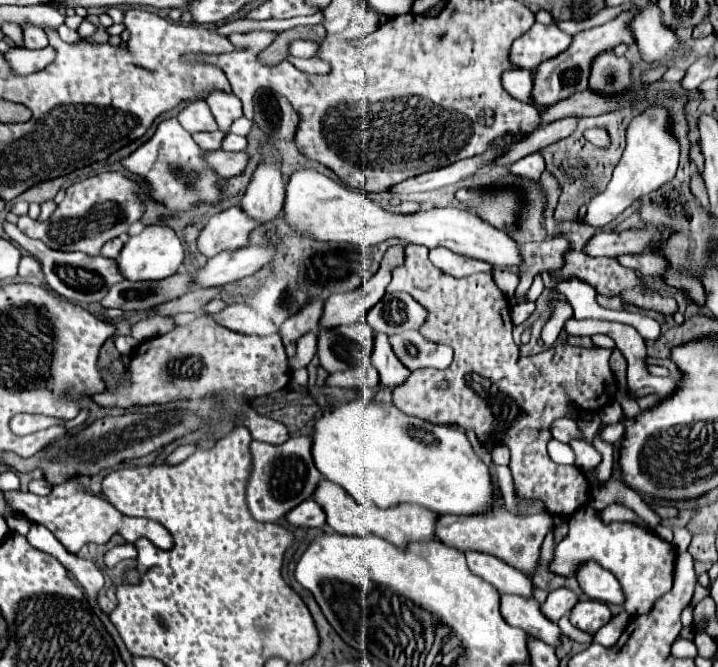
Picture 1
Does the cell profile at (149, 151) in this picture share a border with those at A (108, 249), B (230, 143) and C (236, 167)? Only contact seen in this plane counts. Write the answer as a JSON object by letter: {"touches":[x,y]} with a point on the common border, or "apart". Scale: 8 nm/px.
{"A":"apart","B":"apart","C":{"touches":[210,165]}}

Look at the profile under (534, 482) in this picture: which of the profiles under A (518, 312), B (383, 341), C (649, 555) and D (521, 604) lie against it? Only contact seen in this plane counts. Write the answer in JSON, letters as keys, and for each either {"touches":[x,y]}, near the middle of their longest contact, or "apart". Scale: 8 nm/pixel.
{"A":{"touches":[510,315]},"B":{"touches":[402,382]},"C":{"touches":[577,509]},"D":"apart"}

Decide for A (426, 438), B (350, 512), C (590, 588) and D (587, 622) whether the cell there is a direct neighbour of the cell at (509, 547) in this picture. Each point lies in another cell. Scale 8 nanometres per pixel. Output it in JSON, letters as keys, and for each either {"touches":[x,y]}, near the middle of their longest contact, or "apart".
{"A":{"touches":[472,516]},"B":{"touches":[435,527]},"C":"apart","D":"apart"}

